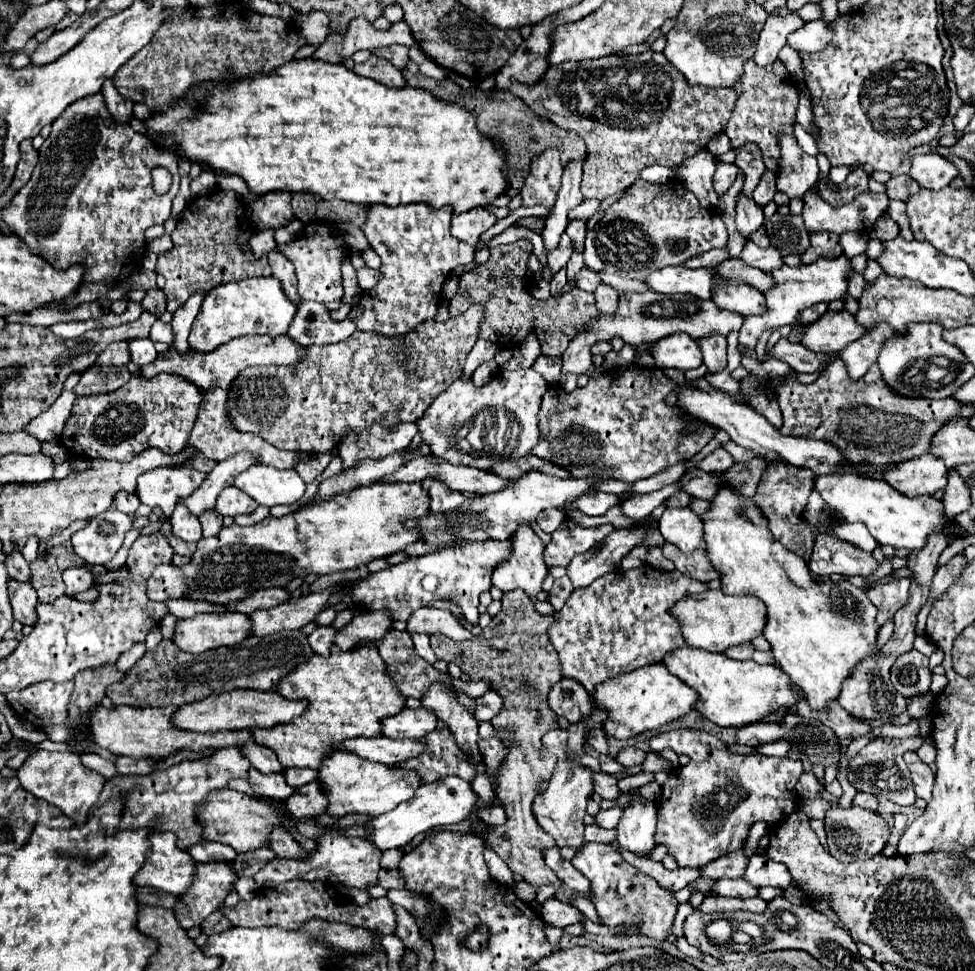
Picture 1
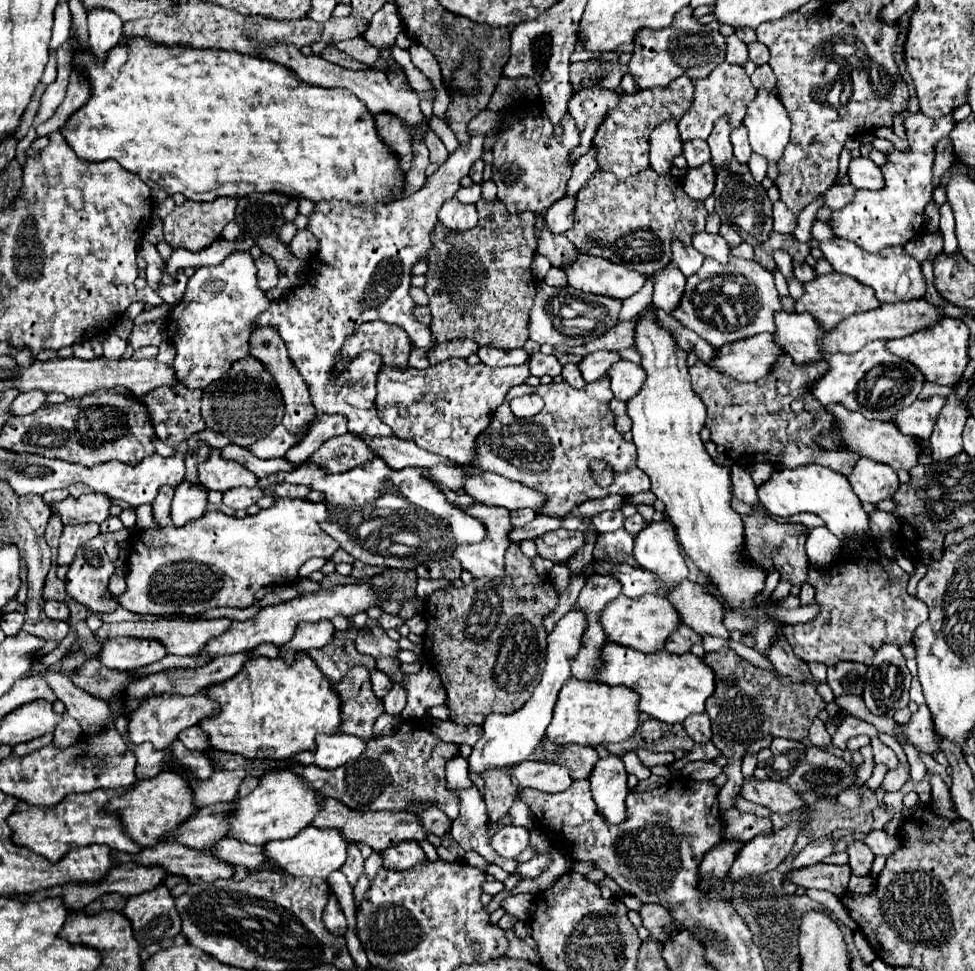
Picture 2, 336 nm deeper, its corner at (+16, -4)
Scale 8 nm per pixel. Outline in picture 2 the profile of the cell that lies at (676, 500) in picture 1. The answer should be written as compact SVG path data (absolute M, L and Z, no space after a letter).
M636 513L636 515L624 519L624 529L626 529L628 533L632 533L632 535L638 535L640 529L642 529L642 523L644 523L644 519Z

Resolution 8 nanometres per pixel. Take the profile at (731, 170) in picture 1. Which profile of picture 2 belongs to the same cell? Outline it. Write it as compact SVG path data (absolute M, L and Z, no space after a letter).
M706 163L696 169L688 169L682 185L684 185L684 191L688 197L692 197L696 201L704 201L714 191L714 179L716 179L714 167L712 167L712 163Z

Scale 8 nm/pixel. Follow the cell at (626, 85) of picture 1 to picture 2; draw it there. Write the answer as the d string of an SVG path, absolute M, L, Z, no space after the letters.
M688 75L678 77L664 89L644 89L634 95L622 93L620 109L600 125L600 133L596 133L594 149L598 151L600 169L608 169L616 173L616 177L636 175L648 167L648 133L658 125L658 121L666 121L668 117L682 117L688 111L694 97L694 83Z

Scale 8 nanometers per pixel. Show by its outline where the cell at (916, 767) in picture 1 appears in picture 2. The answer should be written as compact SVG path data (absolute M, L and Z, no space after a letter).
M878 737L872 739L872 749L874 749L874 761L876 761L876 763L884 763L884 765L890 767L890 769L894 769L894 767L898 765L896 753L894 753L890 747L886 747Z

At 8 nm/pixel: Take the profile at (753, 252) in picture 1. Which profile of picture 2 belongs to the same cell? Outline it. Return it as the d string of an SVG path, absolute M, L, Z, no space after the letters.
M706 231L694 233L694 235L692 235L692 245L694 245L702 255L712 257L712 259L716 259L716 261L720 261L720 263L724 263L724 261L730 259L730 247L728 247L728 243L724 241L724 237L720 237L720 235L710 235L710 233L706 233Z

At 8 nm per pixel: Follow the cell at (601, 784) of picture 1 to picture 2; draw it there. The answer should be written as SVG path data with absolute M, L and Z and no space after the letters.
M522 761L510 771L512 781L516 781L518 789L536 789L544 793L556 793L568 789L572 777L568 777L568 769L556 763L538 763L538 761Z

